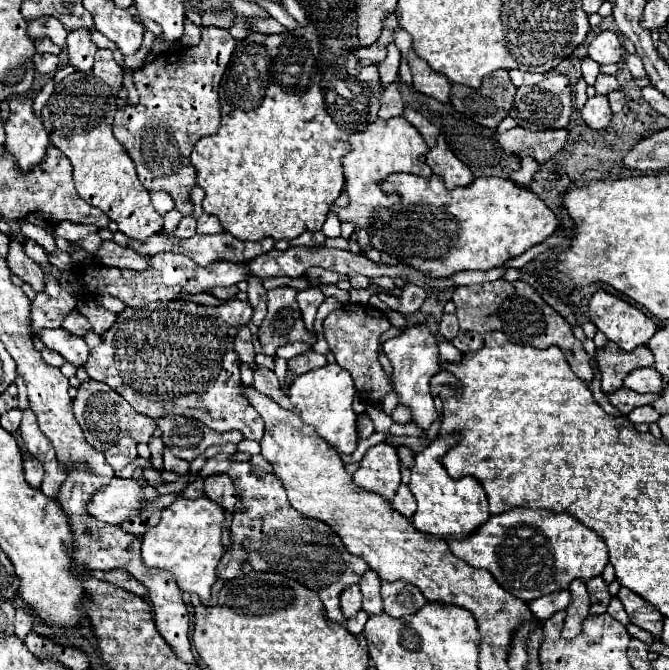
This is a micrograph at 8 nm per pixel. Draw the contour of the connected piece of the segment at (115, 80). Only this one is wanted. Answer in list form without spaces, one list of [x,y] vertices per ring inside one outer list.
[[[102,49],[96,51],[96,61],[94,61],[92,73],[96,77],[100,77],[104,83],[108,83],[112,93],[118,95],[118,91],[122,89],[122,67],[114,61],[112,51],[102,51]]]

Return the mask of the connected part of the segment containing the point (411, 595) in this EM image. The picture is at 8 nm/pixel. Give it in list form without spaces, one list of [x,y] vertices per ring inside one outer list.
[[[382,581],[382,599],[384,611],[390,617],[416,613],[426,603],[426,597],[420,593],[420,589],[408,581]]]

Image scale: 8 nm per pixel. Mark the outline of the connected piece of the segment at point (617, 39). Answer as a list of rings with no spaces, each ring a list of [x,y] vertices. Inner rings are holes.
[[[614,31],[598,33],[588,47],[588,57],[598,61],[600,65],[618,63],[624,57],[624,53],[626,53],[626,49],[622,45],[622,35],[614,33]]]

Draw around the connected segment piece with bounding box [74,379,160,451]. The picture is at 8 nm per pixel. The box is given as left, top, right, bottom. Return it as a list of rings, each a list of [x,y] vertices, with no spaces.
[[[92,379],[78,387],[78,395],[74,397],[74,415],[84,431],[86,441],[98,451],[106,451],[112,443],[116,443],[124,435],[132,437],[136,443],[148,443],[150,437],[160,435],[160,427],[152,417],[136,413],[122,395],[118,395],[106,383]]]

